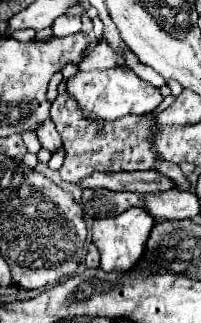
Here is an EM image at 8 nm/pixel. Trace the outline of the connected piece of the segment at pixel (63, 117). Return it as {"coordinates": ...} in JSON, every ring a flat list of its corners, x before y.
{"coordinates":[[59,94,51,104,51,120,55,122,63,148,65,148,65,162,59,170,65,182,79,184,81,178,95,170,145,170,153,168,153,152,145,150,147,146,147,126,139,128,139,122,151,122,153,118,143,116,125,116,115,122,87,122,81,110,77,108,75,100,69,94]]}

